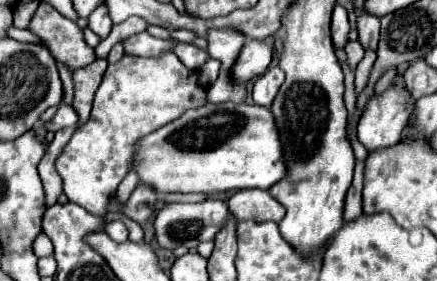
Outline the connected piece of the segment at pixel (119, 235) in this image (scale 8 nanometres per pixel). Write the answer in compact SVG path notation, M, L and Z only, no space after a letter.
M111 221L105 227L105 233L109 237L113 237L113 241L117 241L117 243L125 243L127 241L127 227L121 221Z

